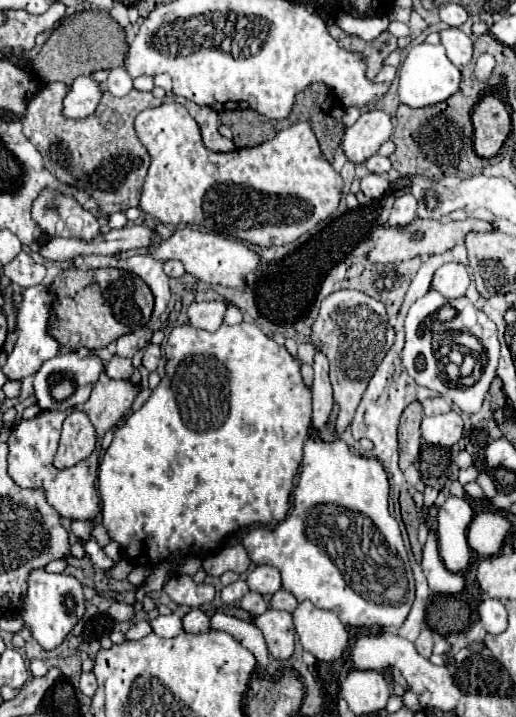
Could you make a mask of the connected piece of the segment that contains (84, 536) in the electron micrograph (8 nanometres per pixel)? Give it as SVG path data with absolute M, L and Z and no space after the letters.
M76 520L76 522L72 522L72 532L74 532L74 536L80 538L82 542L90 540L92 528L94 528L94 524L92 524L90 520Z

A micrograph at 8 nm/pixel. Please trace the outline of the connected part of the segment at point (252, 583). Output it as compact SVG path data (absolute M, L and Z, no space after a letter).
M266 564L256 566L256 568L248 574L246 582L248 582L248 588L250 588L250 590L260 592L260 594L274 594L274 592L282 586L282 584L280 584L280 572L278 572L278 568L266 566Z

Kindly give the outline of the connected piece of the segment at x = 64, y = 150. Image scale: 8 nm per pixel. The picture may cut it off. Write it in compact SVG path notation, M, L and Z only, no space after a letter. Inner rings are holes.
M46 84L46 88L30 100L24 114L26 138L42 154L44 166L58 180L76 186L98 200L102 214L110 216L114 212L126 210L128 206L138 206L140 188L150 166L150 154L134 130L134 120L142 110L156 108L164 100L156 100L150 92L140 90L132 90L122 98L104 92L92 116L82 120L68 120L60 114L66 90L66 84ZM108 162L112 162L112 168L106 168ZM120 188L124 188L122 194L118 194Z

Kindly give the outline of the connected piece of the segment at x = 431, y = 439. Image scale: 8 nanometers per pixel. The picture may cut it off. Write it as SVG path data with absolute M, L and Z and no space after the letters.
M454 410L438 416L428 416L422 420L422 438L428 444L452 446L462 438L462 418Z

